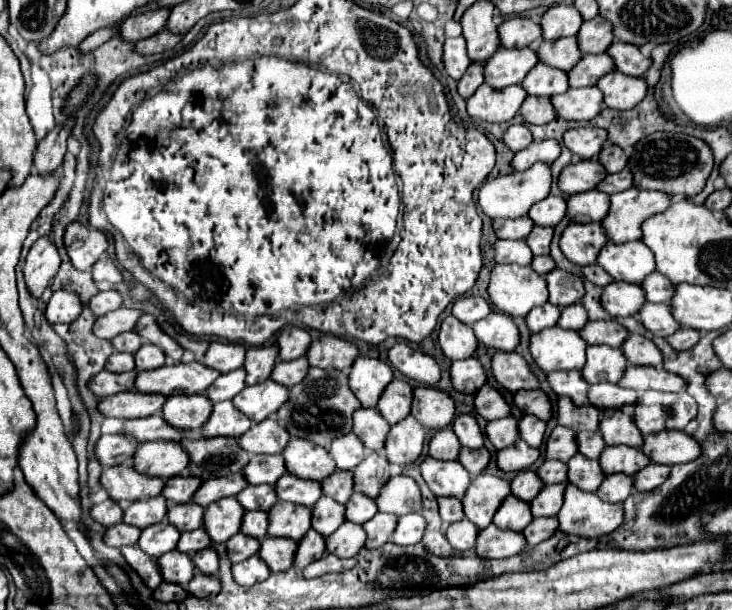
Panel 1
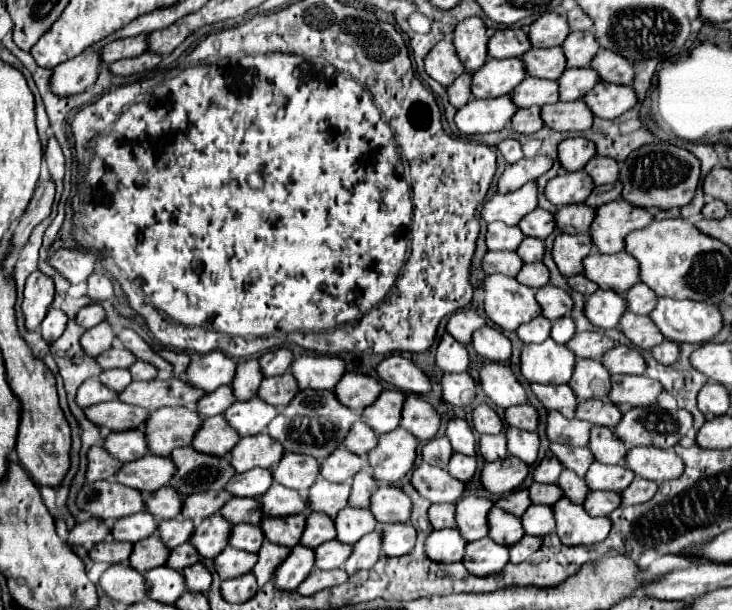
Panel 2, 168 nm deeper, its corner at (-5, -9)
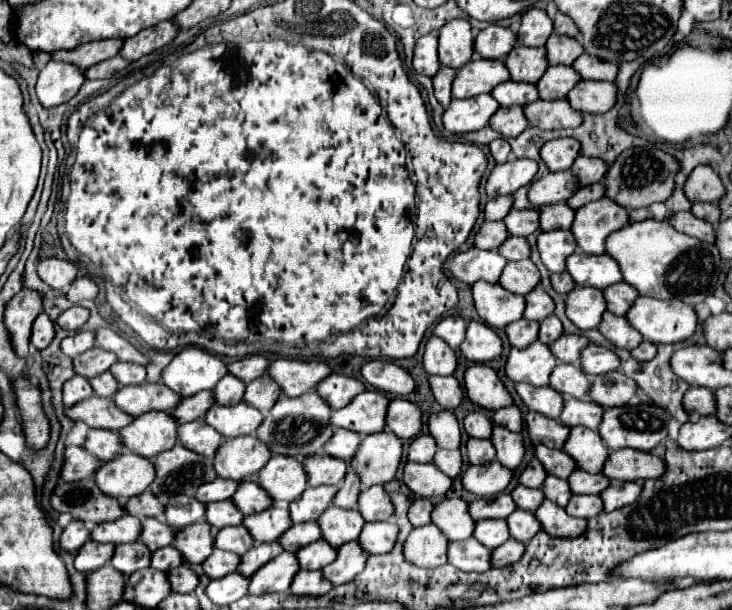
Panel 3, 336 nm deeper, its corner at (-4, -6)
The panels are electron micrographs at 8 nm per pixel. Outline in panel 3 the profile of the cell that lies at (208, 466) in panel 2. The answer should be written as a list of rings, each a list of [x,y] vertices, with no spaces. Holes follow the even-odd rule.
[[[175,444],[175,448],[161,452],[155,458],[155,470],[157,478],[149,490],[159,496],[163,504],[177,494],[193,496],[193,492],[197,492],[201,484],[217,478],[213,460],[199,456],[183,444]]]

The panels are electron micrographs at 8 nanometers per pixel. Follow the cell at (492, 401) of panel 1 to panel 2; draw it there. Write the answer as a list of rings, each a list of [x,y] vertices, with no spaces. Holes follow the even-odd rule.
[[[478,405],[476,411],[472,413],[472,423],[474,423],[474,429],[478,433],[488,433],[488,435],[496,435],[502,431],[502,419],[498,417],[498,413],[488,407],[488,405]]]

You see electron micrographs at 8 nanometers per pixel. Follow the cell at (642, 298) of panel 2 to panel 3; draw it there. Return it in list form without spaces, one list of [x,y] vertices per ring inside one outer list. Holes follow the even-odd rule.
[[[625,282],[605,288],[603,294],[607,300],[607,310],[617,316],[625,316],[625,312],[631,308],[633,300],[637,300],[637,296],[639,296],[639,292],[631,284],[625,284]]]

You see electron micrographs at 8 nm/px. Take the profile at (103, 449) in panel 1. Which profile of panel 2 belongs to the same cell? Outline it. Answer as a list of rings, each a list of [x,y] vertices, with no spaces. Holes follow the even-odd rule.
[[[92,445],[86,453],[88,457],[88,469],[86,469],[86,481],[98,481],[98,479],[110,479],[120,469],[120,461],[106,455],[106,451],[100,445]]]

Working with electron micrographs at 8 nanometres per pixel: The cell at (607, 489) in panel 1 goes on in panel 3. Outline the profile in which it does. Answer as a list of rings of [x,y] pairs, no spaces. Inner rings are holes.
[[[577,494],[577,496],[571,496],[565,510],[571,516],[589,520],[603,510],[603,500],[601,500],[601,496],[595,496],[595,494]]]

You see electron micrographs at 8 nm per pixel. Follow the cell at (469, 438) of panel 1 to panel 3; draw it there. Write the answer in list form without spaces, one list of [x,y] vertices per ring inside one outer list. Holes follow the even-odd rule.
[[[443,410],[429,416],[429,432],[437,440],[439,448],[459,450],[461,448],[461,430],[455,414],[451,410]]]

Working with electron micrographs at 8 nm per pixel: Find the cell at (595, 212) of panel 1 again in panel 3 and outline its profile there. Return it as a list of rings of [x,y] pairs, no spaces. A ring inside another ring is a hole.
[[[551,204],[541,208],[541,230],[569,230],[575,210],[567,204]]]

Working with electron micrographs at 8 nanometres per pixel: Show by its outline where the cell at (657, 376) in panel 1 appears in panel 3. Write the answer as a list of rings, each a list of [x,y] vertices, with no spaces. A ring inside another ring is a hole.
[[[619,370],[595,376],[591,382],[591,398],[601,406],[625,406],[637,394],[639,386],[633,378],[621,374]]]

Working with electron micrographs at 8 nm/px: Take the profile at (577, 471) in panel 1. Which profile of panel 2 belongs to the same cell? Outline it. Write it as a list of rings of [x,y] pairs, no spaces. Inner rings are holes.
[[[564,469],[558,477],[558,487],[562,489],[562,495],[568,497],[572,503],[576,505],[582,505],[584,499],[586,499],[586,493],[588,493],[588,487],[584,483],[584,479],[580,479],[578,475],[572,475],[572,471]]]

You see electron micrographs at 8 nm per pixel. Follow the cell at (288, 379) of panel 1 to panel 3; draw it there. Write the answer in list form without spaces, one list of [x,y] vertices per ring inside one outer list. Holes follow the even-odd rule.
[[[267,374],[259,376],[259,380],[253,380],[247,384],[247,392],[243,396],[243,400],[247,404],[251,404],[253,408],[261,410],[263,414],[267,414],[271,410],[271,406],[275,404],[275,400],[279,400],[281,396],[281,386]]]

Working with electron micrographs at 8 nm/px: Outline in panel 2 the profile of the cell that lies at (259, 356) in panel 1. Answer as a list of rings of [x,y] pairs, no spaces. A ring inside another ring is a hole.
[[[248,359],[244,363],[236,365],[236,379],[232,379],[230,387],[232,393],[236,395],[236,401],[248,401],[252,397],[256,397],[260,381],[264,377],[260,375],[260,367],[256,359]]]

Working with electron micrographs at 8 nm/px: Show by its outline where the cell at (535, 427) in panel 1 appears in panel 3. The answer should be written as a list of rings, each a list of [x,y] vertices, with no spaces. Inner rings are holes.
[[[495,426],[491,442],[495,444],[497,460],[501,464],[505,464],[511,470],[515,470],[521,464],[521,460],[525,456],[525,446],[523,446],[523,436],[521,434],[511,432],[503,426]]]

